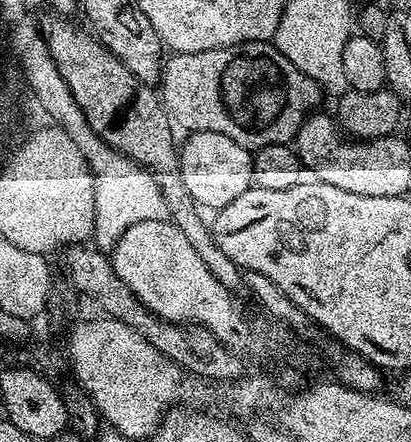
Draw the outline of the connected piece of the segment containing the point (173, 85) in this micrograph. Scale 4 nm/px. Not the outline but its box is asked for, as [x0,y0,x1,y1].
[161,42,321,149]

